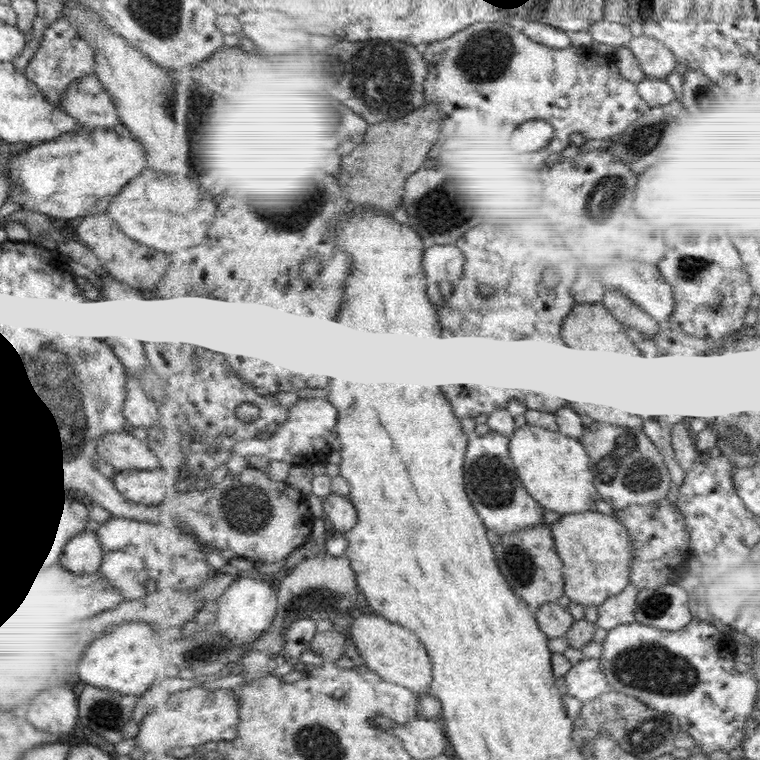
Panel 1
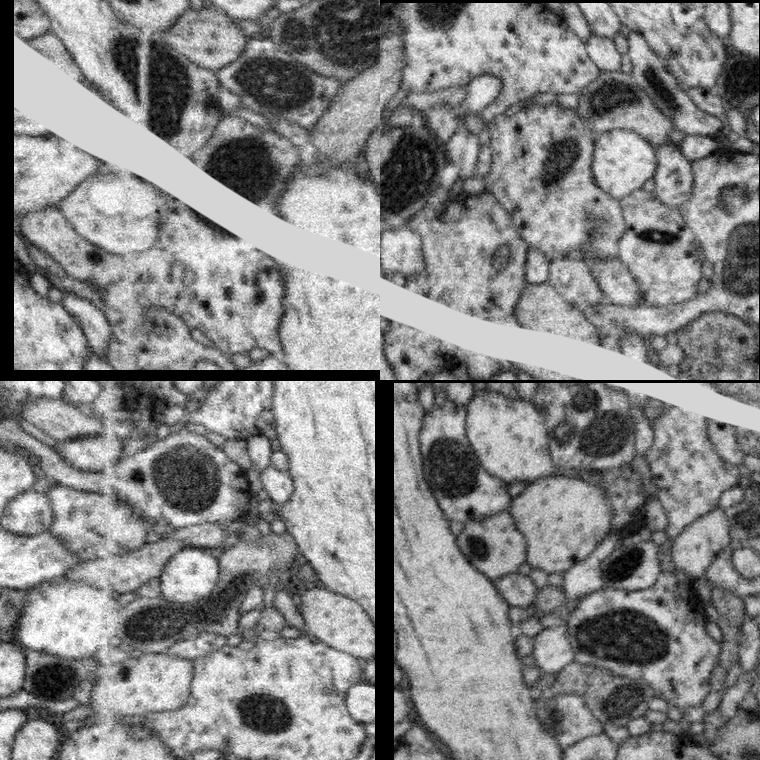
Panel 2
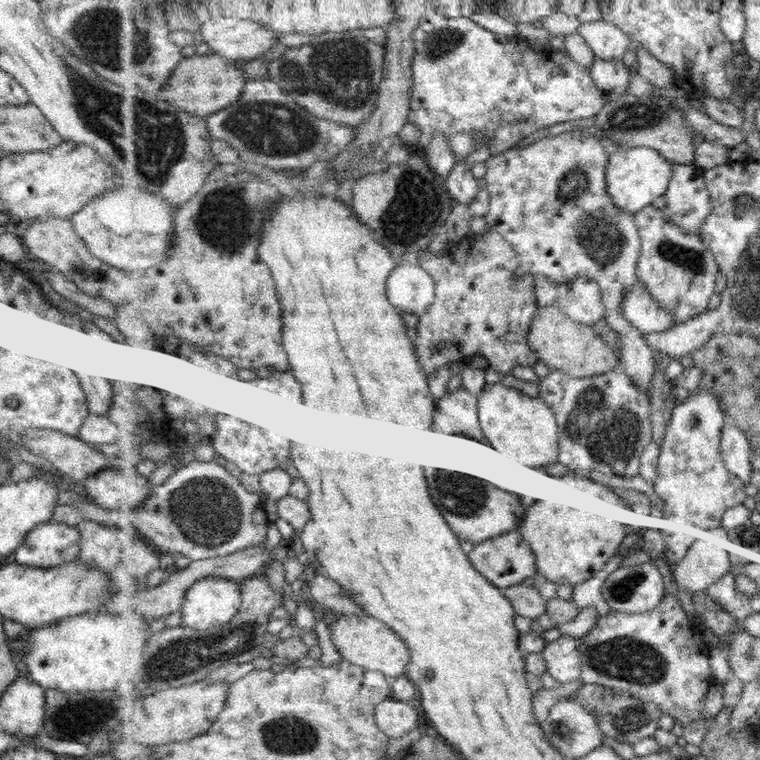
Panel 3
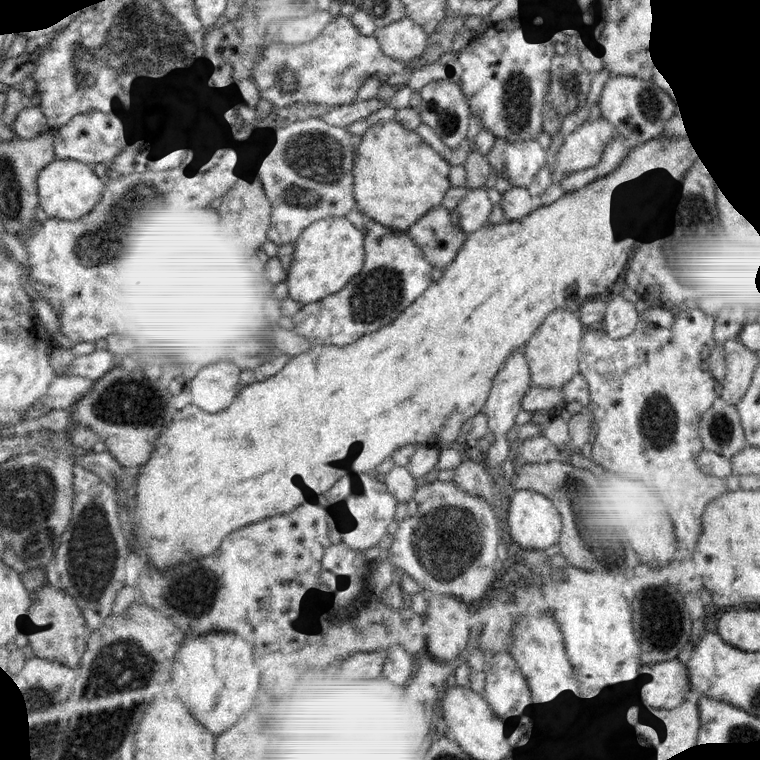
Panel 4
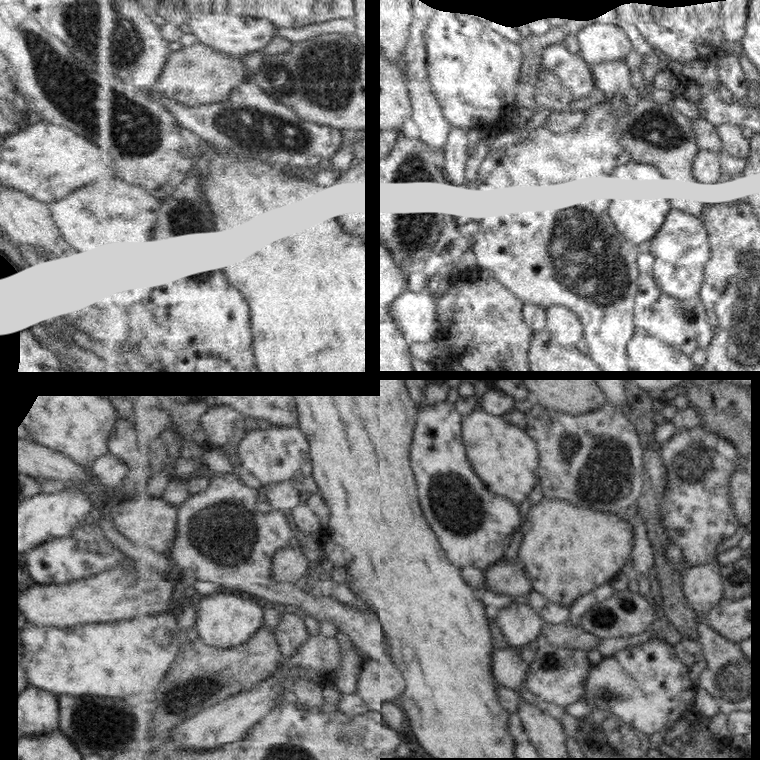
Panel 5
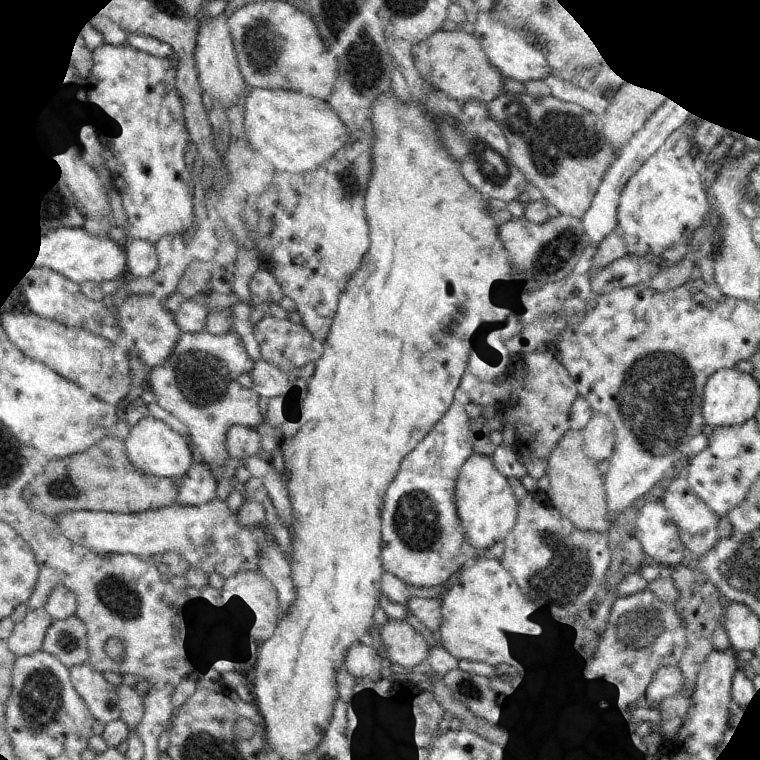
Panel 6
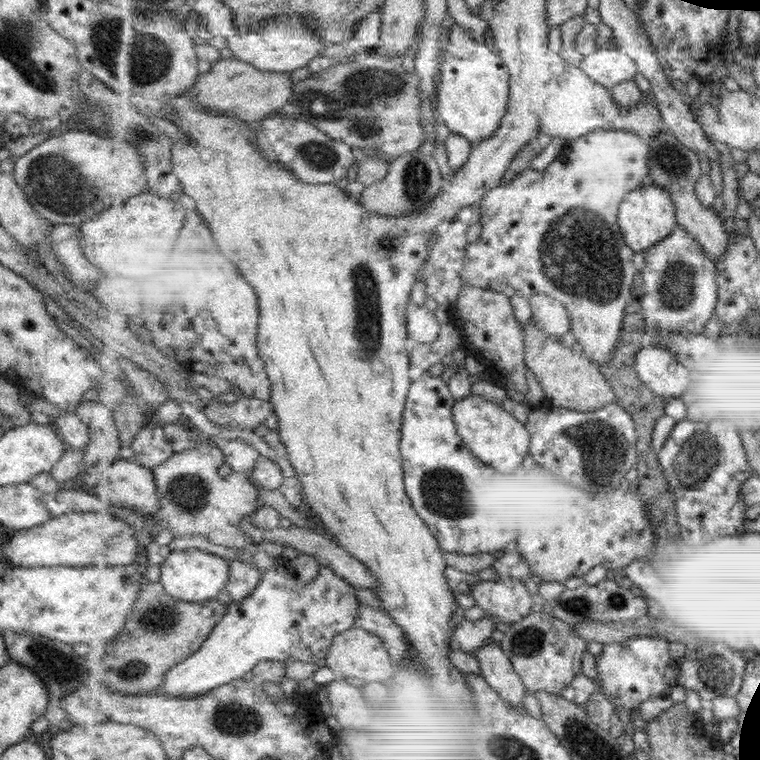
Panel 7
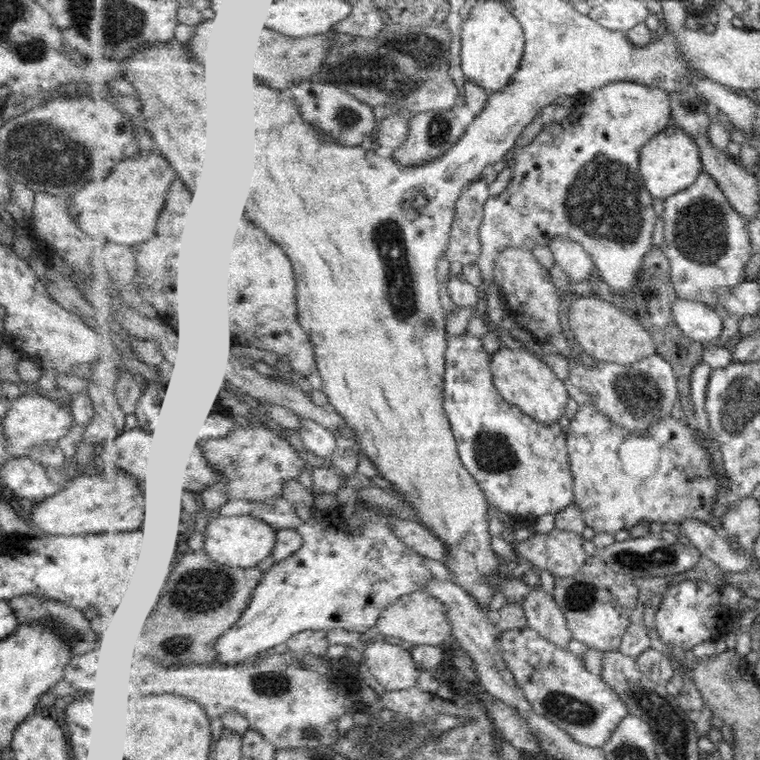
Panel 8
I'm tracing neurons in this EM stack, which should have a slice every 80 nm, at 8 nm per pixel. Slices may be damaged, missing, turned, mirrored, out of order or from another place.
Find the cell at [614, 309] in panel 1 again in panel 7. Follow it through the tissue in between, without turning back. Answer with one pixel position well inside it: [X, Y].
[551, 315]

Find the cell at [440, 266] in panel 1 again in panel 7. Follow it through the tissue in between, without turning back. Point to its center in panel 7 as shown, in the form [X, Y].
[422, 325]

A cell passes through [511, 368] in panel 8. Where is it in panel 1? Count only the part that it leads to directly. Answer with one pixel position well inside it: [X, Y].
[556, 468]

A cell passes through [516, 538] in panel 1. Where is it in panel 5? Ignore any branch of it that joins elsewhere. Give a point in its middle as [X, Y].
[511, 577]

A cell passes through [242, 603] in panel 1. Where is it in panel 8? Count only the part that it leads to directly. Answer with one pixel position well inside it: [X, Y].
[244, 542]

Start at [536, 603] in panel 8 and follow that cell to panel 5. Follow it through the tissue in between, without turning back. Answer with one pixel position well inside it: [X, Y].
[548, 734]

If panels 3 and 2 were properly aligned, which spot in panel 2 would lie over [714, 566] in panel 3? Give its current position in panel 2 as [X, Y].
[716, 541]

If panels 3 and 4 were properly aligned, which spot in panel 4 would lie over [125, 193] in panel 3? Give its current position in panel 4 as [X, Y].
[181, 691]

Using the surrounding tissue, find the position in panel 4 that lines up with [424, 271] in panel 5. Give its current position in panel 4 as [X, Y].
[168, 380]

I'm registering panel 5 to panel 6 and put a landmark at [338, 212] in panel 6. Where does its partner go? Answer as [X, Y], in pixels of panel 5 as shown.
[206, 299]

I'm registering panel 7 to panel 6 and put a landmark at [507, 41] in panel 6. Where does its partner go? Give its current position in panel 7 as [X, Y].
[256, 45]

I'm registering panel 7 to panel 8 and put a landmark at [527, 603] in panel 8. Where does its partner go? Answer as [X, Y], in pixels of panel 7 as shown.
[476, 645]

